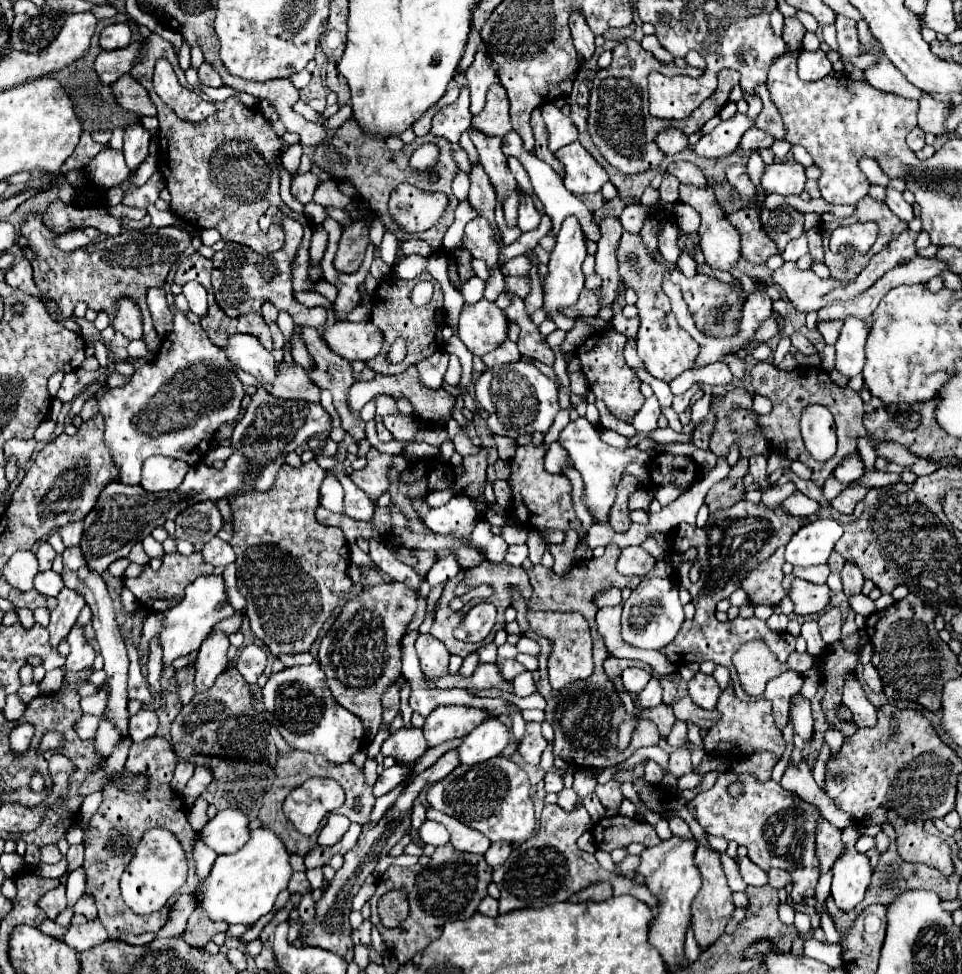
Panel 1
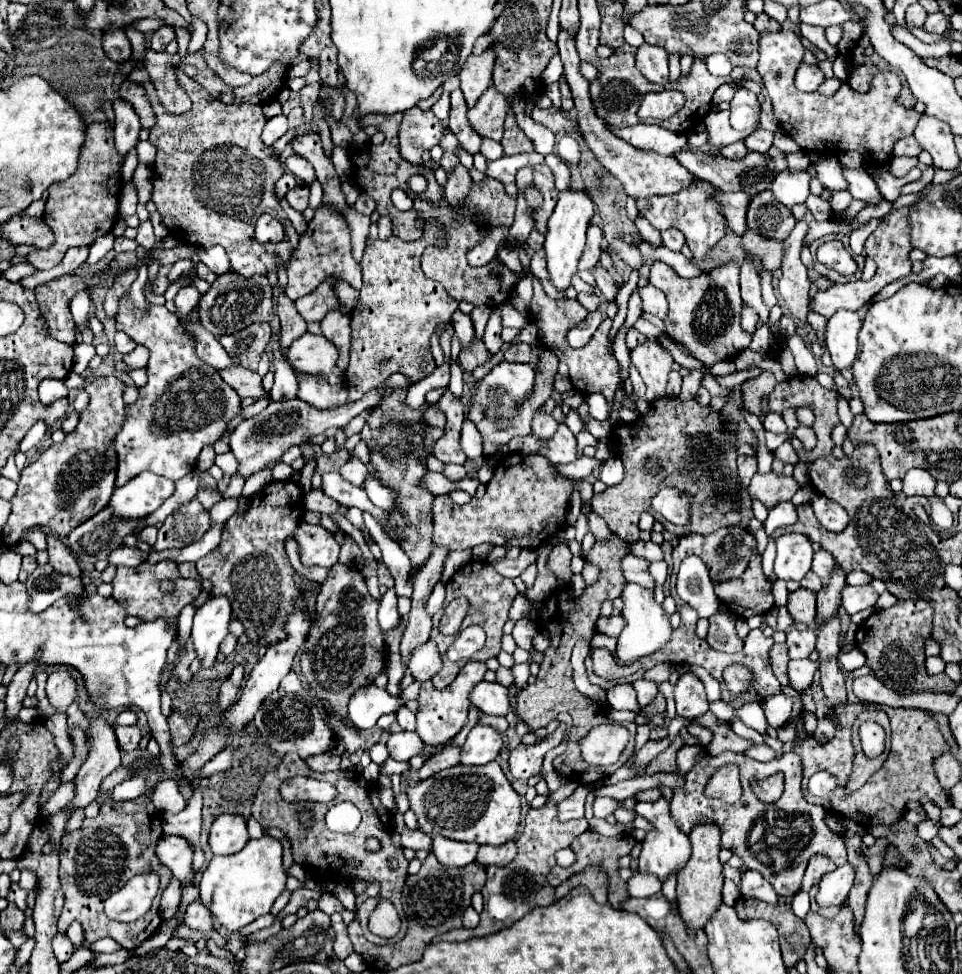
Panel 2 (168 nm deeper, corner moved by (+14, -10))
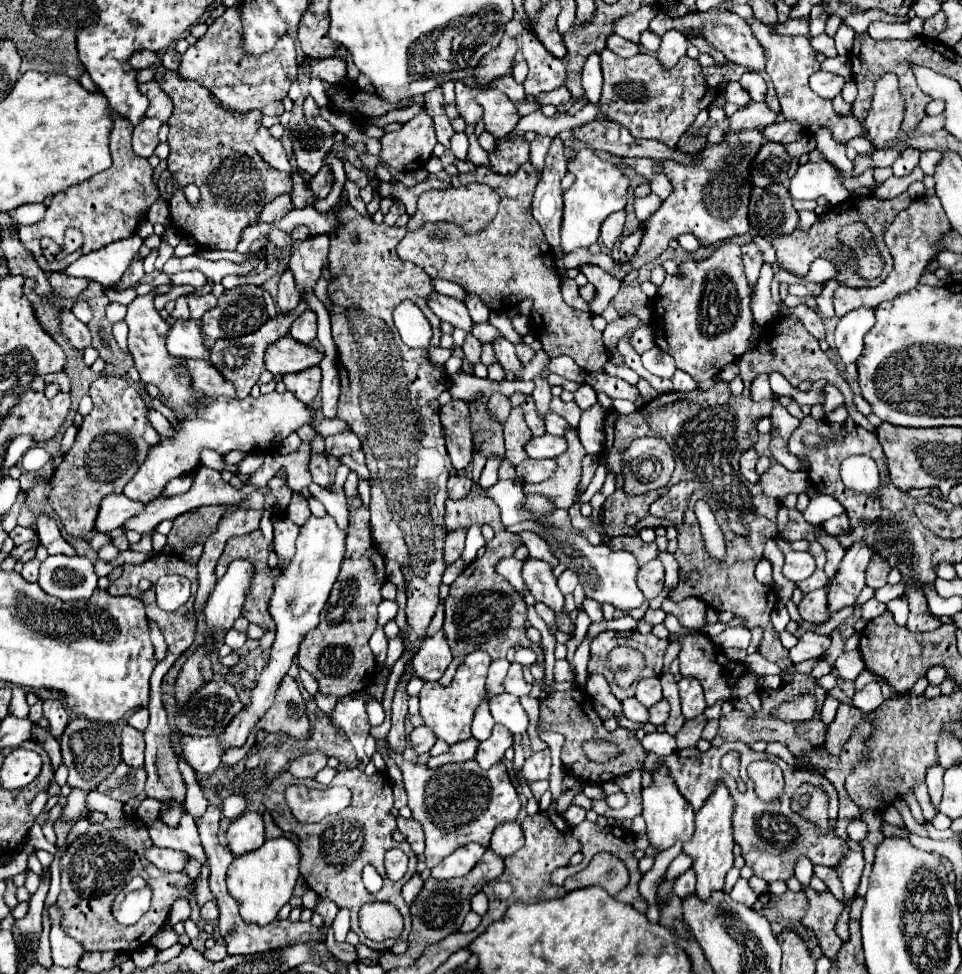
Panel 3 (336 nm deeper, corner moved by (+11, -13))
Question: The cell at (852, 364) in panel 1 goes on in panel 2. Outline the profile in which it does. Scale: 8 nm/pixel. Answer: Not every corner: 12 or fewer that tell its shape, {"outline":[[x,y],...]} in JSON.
{"outline":[[838,311],[828,319],[826,343],[838,371],[858,353],[862,317]]}

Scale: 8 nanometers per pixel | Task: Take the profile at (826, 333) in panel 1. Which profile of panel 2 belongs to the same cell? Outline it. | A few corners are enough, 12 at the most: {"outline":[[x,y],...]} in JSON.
{"outline":[[808,225],[784,241],[778,295],[792,319],[806,323],[808,271],[800,261]]}

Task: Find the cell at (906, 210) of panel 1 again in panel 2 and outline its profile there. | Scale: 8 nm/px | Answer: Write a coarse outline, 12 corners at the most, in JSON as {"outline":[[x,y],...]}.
{"outline":[[844,169],[854,199],[876,207],[884,201],[866,171]]}

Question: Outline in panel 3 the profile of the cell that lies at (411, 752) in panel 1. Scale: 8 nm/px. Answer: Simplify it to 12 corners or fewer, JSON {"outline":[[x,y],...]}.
{"outline":[[427,726],[411,732],[411,746],[419,754],[433,748],[435,734]]}

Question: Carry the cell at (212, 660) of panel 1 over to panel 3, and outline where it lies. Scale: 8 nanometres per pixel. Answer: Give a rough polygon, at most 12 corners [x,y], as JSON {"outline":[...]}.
{"outline":[[237,558],[203,610],[212,632],[241,616],[255,570]]}

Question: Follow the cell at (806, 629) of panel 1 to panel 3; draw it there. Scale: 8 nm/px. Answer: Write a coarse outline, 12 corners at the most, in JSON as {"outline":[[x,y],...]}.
{"outline":[[805,632],[789,650],[793,664],[819,658],[831,644],[829,636]]}

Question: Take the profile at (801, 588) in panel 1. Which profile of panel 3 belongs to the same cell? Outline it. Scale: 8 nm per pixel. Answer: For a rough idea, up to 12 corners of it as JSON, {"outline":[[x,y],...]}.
{"outline":[[827,590],[803,596],[799,614],[805,622],[829,620]]}

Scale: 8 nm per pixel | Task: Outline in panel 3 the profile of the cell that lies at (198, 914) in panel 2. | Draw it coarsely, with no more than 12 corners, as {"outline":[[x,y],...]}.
{"outline":[[207,902],[201,908],[205,922],[217,922],[217,902]]}

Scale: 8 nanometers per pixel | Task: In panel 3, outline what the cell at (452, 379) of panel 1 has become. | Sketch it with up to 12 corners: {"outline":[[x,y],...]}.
{"outline":[[467,402],[441,406],[441,426],[453,468],[473,458]]}

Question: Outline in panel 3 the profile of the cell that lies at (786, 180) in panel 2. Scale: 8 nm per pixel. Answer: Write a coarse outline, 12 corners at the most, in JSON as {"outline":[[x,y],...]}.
{"outline":[[827,160],[799,166],[789,182],[795,200],[847,198],[841,172]]}

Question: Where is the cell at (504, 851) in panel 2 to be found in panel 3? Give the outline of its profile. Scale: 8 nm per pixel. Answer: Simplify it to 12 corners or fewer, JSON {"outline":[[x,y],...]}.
{"outline":[[517,822],[499,824],[491,850],[505,858],[523,846]]}

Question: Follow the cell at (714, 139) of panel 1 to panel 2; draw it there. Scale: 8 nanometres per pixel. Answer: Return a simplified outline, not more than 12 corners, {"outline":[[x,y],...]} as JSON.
{"outline":[[738,87],[728,111],[704,117],[708,145],[722,151],[760,125],[760,101]]}

